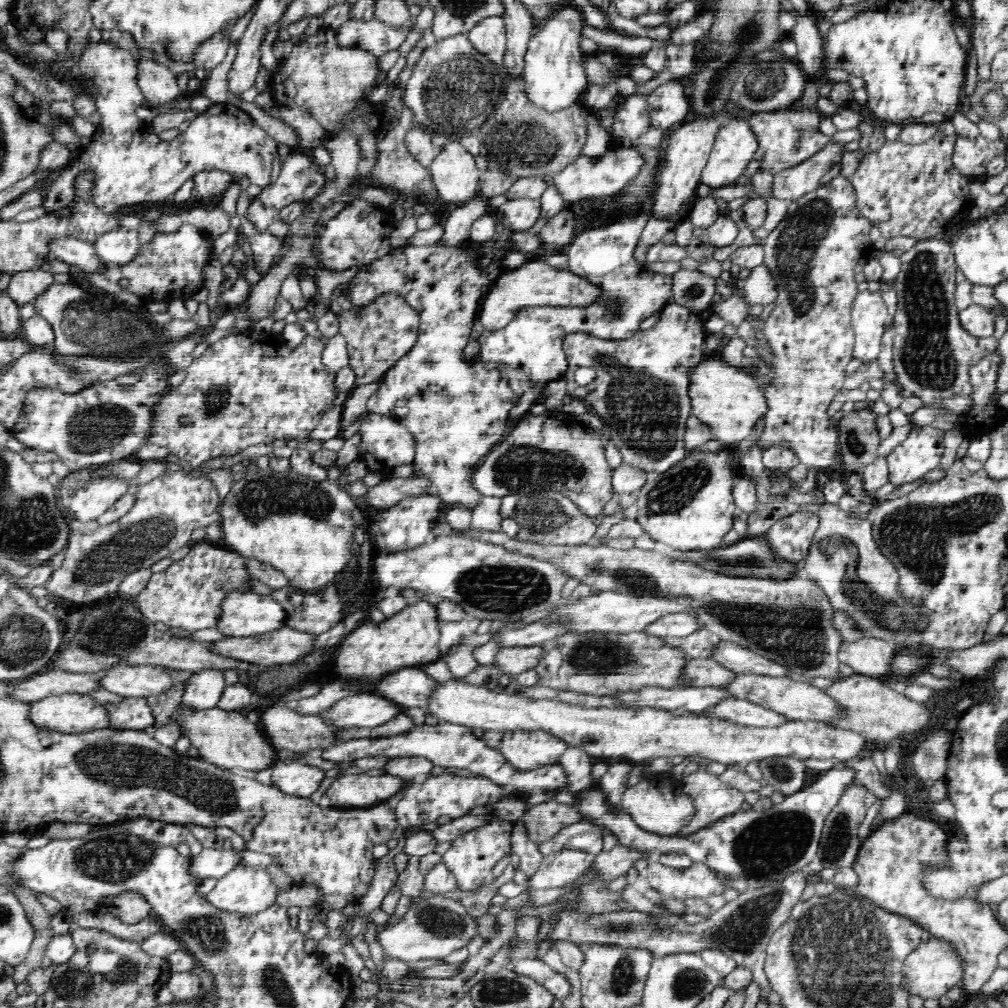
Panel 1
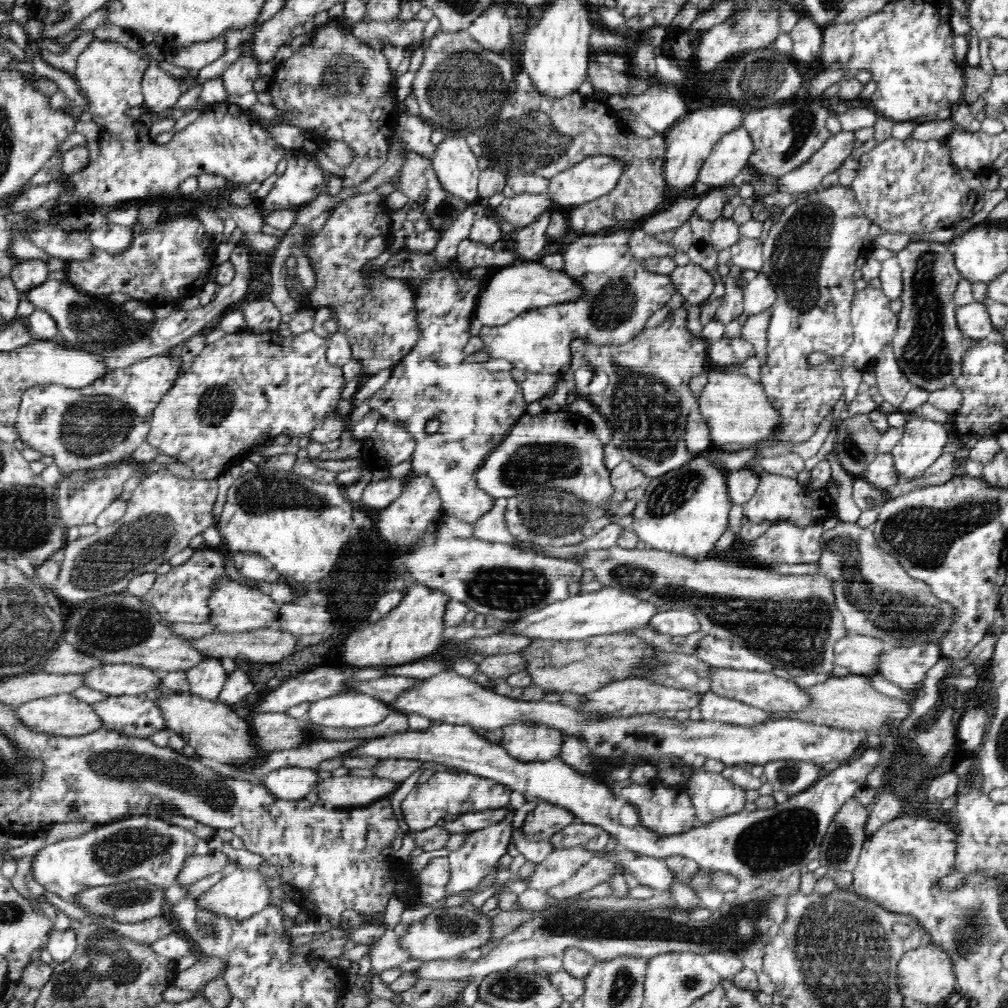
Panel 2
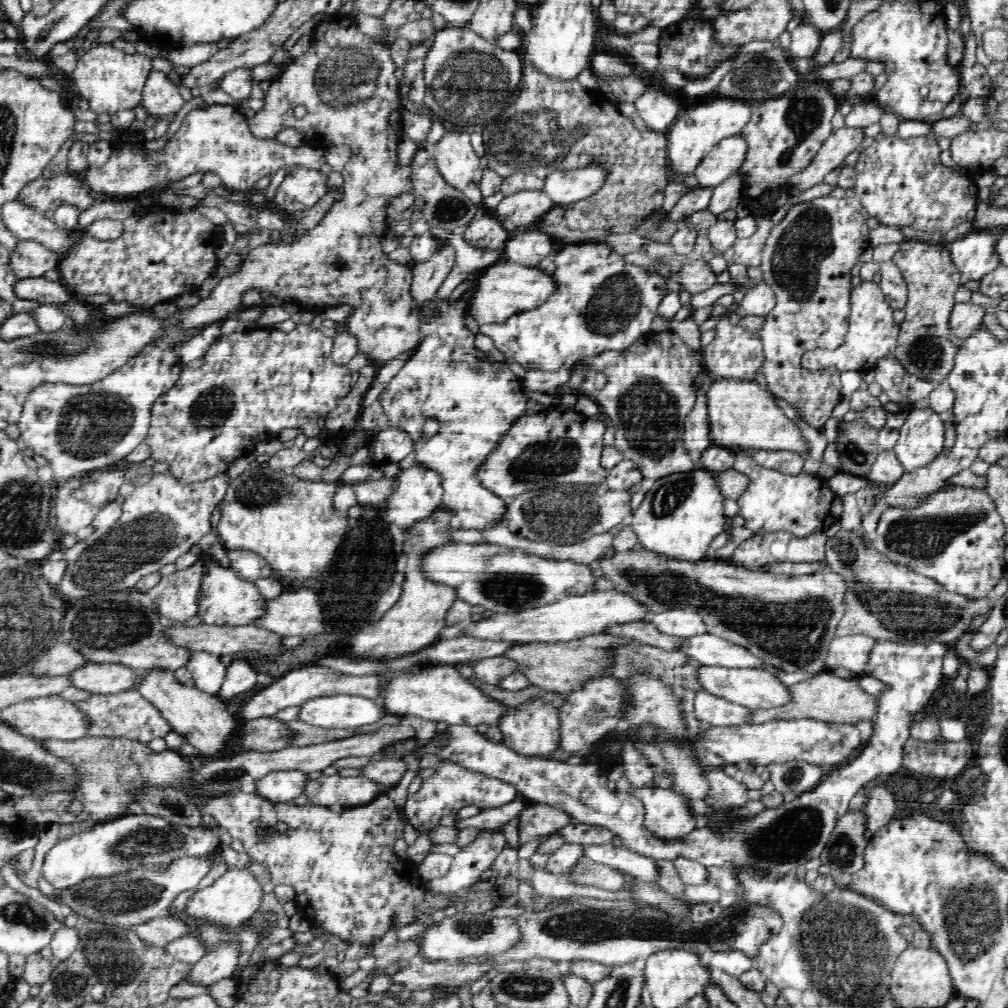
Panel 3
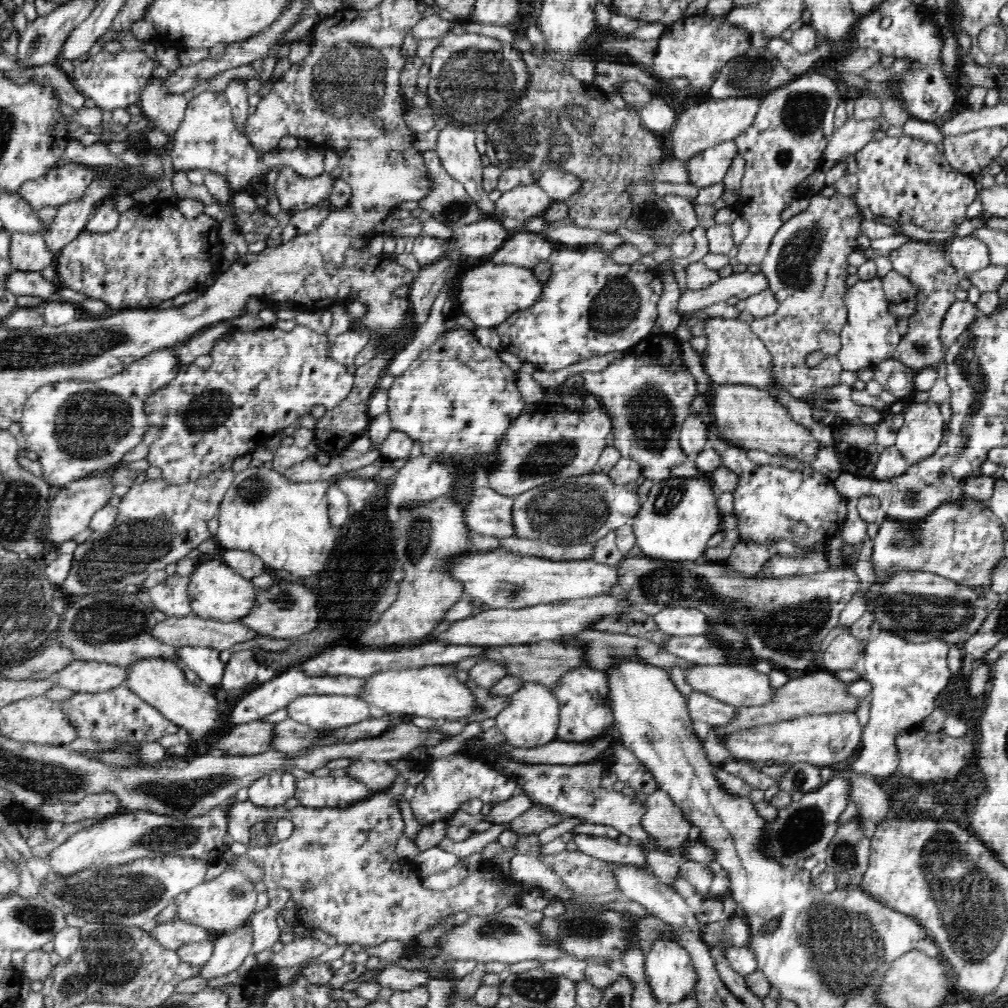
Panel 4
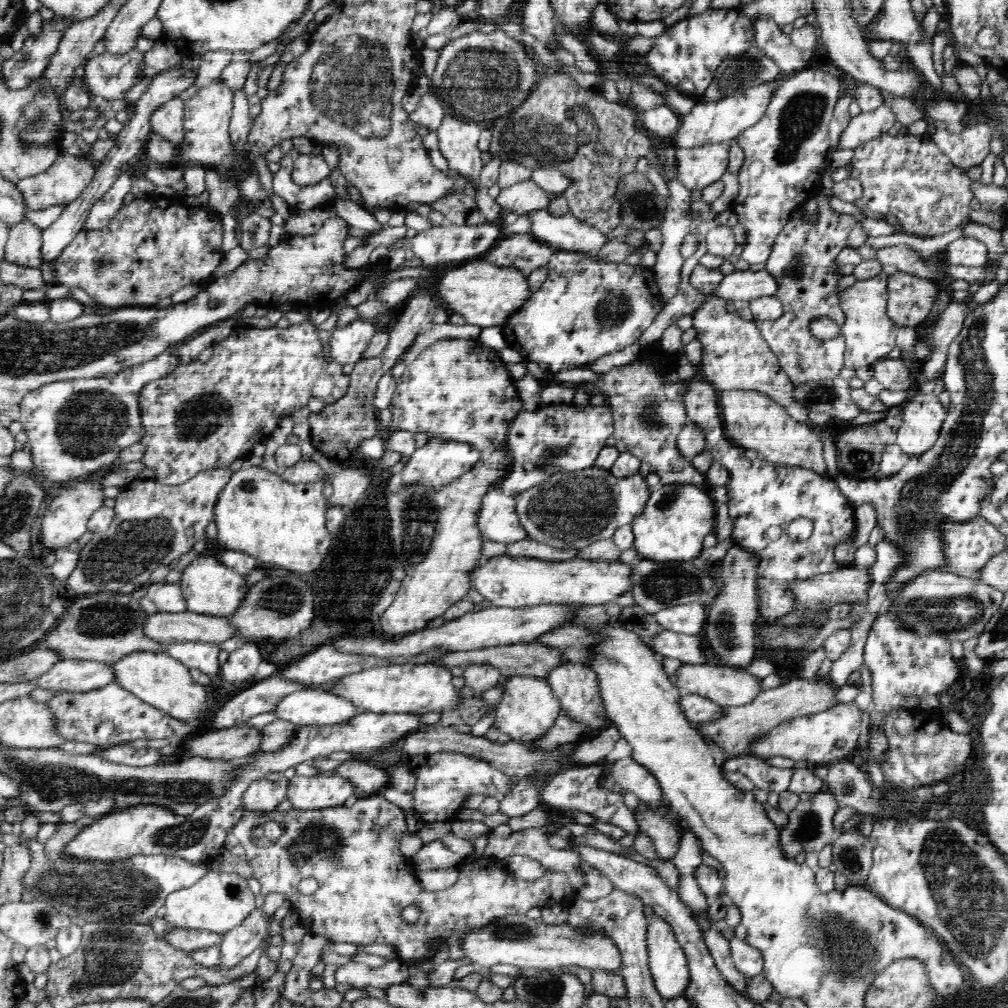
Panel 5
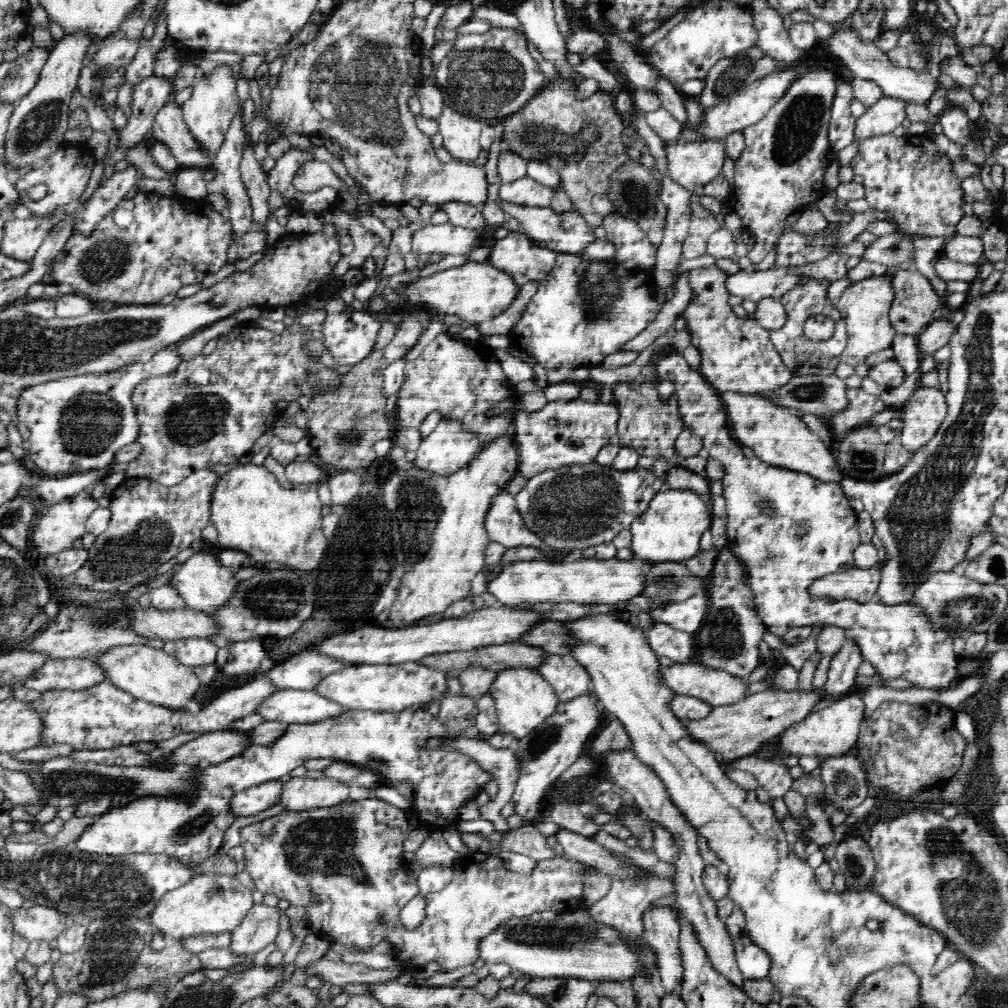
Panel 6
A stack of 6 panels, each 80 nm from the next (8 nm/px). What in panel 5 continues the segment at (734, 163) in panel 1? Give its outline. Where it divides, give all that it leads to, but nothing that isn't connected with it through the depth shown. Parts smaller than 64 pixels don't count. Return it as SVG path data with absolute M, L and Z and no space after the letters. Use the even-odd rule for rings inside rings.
M730 142L676 150L676 178L691 192L721 181L729 166Z

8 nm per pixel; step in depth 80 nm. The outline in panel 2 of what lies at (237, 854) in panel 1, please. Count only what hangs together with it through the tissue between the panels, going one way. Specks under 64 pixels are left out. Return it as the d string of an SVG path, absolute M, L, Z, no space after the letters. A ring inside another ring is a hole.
M210 850L203 855L189 855L176 876L176 883L189 888L197 880L222 871L226 862L228 862L228 857L221 850Z

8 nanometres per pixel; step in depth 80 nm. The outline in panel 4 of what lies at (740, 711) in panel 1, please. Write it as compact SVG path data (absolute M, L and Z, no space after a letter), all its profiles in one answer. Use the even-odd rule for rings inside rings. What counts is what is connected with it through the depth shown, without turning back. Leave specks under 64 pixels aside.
M698 691L687 696L686 706L692 721L699 720L713 727L726 726L736 718L735 706Z

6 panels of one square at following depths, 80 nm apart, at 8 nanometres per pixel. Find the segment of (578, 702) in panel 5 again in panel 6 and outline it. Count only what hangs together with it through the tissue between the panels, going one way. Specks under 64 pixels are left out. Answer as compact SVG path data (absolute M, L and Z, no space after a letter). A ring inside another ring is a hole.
M547 654L540 666L540 675L552 686L559 702L568 702L578 696L593 694L591 677L571 656Z

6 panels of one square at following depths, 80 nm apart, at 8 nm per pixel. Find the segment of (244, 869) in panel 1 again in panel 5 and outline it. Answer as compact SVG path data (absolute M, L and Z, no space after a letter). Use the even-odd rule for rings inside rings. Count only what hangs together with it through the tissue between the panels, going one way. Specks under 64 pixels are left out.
M209 870L193 886L171 893L164 902L164 916L167 928L187 928L192 930L211 930L223 935L242 924L244 918L256 909L255 895L248 882L238 874L228 874Z

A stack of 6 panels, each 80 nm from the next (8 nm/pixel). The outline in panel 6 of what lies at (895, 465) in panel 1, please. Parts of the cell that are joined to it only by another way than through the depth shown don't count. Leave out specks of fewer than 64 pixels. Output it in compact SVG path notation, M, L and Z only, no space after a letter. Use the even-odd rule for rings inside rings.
M920 386L914 391L900 408L904 422L900 440L906 450L914 453L934 438L947 416L947 406L939 386Z

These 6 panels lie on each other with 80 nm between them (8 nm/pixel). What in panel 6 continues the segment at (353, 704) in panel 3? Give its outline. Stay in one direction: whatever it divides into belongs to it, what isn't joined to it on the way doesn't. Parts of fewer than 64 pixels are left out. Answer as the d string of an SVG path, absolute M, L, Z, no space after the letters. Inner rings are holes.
M284 689L279 690L272 697L266 698L256 713L262 715L266 721L278 721L281 723L289 724L310 724L310 722L320 722L322 720L328 720L328 718L338 718L342 712L345 712L346 708L339 705L338 702L334 702L320 694L317 694L315 690L292 690Z

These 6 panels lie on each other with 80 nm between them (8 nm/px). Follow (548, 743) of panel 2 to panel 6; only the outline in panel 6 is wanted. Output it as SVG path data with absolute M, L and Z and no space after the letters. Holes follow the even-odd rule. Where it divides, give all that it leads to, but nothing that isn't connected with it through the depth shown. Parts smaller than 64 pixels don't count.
M509 669L497 672L496 679L488 694L494 697L494 706L499 720L499 726L514 740L528 737L532 730L554 714L559 698L552 686L540 675L539 670Z

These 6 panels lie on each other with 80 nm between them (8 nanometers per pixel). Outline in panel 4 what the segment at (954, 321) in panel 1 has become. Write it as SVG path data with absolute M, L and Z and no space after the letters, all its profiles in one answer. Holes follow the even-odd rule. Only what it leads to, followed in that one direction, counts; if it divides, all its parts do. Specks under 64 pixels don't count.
M914 240L893 250L888 258L894 267L893 270L907 277L919 288L915 298L914 314L903 324L903 334L895 348L893 358L914 371L923 368L938 368L938 372L942 375L948 348L940 339L940 328L942 328L942 320L948 308L956 300L954 292L959 288L961 274L951 266L946 250L938 242Z

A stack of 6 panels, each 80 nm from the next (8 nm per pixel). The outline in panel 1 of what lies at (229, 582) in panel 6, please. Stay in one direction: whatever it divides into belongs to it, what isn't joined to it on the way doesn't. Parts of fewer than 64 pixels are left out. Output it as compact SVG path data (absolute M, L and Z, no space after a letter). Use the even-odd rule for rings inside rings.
M236 590L226 596L217 625L226 637L257 636L285 627L288 613L270 595Z

